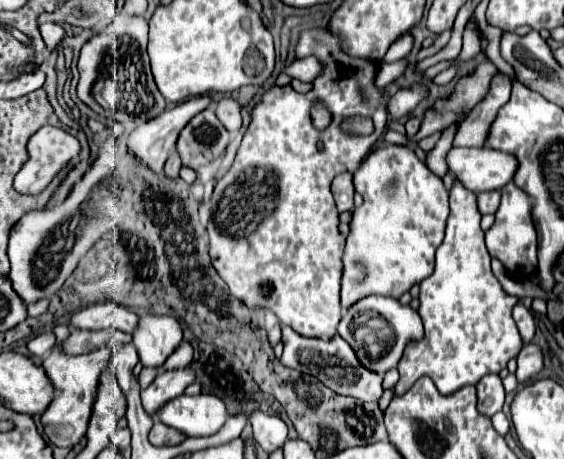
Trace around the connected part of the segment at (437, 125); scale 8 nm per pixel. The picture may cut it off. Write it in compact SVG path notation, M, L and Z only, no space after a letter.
M484 61L482 65L478 65L474 75L460 79L456 85L456 93L448 101L436 103L434 109L426 113L422 127L414 139L420 141L426 135L450 127L450 123L462 123L466 115L486 97L494 75L498 75L498 69L490 61Z

